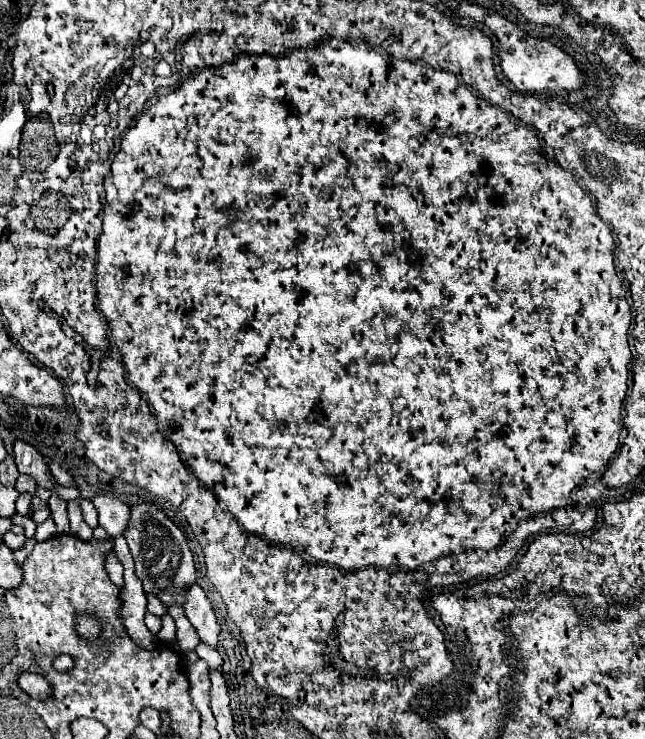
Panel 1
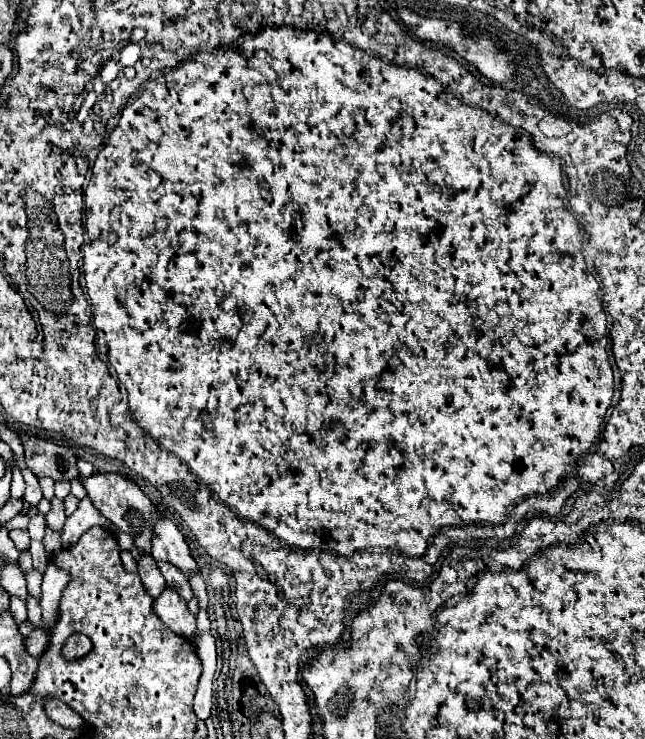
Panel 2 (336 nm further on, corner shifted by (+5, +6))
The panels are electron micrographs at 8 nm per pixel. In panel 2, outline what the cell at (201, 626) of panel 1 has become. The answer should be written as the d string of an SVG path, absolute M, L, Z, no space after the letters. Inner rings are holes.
M159 519L153 531L155 537L153 537L151 555L155 561L167 561L171 565L177 565L177 569L181 569L185 577L199 573L199 567L185 543L185 537L169 519Z

